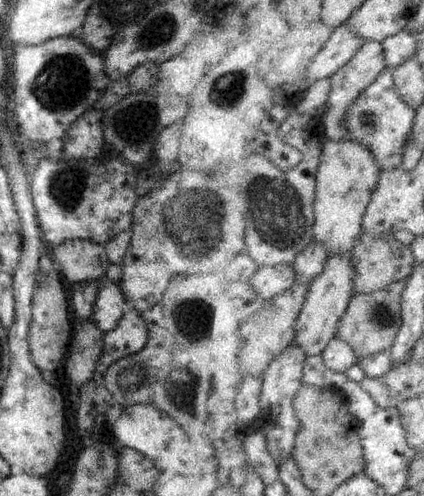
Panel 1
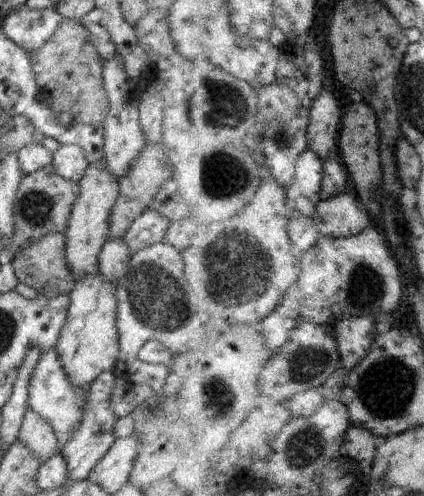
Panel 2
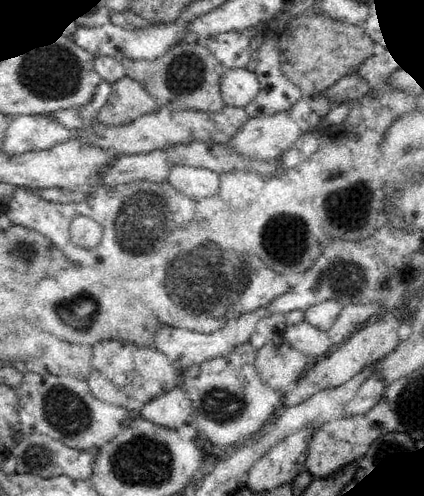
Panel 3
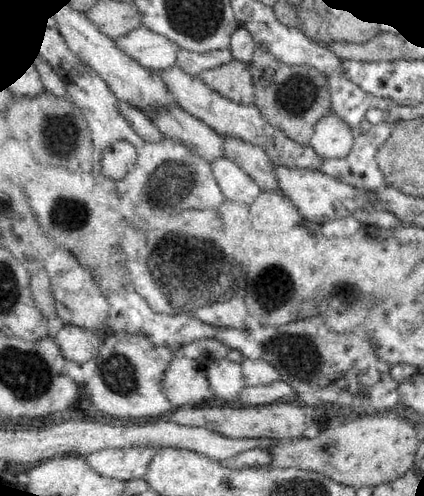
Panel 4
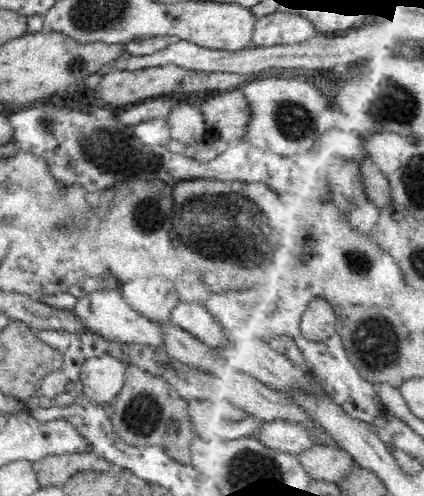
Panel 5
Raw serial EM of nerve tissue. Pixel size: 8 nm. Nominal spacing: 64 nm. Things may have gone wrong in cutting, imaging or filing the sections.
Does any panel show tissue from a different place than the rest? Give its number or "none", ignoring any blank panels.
none

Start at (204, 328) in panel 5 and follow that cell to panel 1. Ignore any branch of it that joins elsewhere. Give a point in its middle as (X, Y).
(269, 280)

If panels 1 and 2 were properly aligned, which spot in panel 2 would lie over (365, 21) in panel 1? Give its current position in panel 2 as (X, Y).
(96, 495)

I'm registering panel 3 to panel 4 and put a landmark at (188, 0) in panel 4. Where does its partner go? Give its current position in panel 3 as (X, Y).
(40, 68)

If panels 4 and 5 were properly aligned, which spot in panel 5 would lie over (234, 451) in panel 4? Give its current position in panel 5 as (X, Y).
(168, 54)

